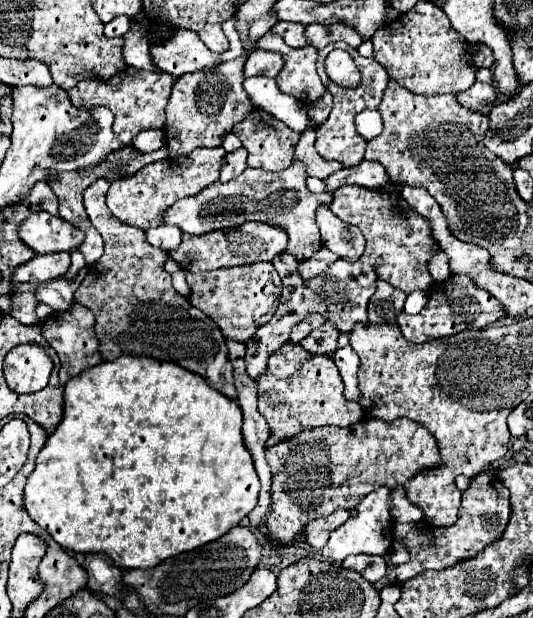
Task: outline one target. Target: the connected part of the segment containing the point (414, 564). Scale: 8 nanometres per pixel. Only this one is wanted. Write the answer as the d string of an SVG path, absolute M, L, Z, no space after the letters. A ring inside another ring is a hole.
M479 473L471 477L469 487L461 493L459 515L451 527L435 527L429 523L423 527L419 527L417 523L395 523L393 525L393 539L403 543L411 555L407 563L395 567L397 579L403 583L421 571L451 567L459 561L475 557L481 549L485 549L489 543L497 541L499 535L503 535L509 515L511 515L509 491L499 481L499 477L495 473L493 475Z

